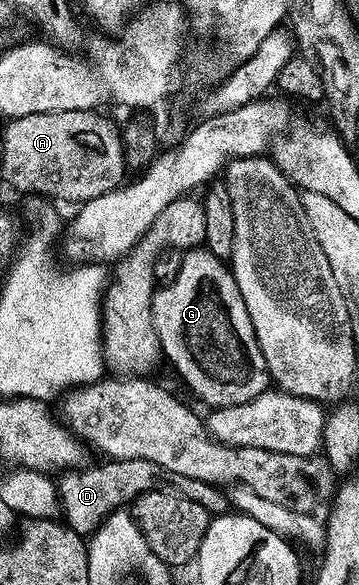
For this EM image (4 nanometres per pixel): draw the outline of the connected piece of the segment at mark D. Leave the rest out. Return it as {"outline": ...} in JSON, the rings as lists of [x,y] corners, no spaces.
{"outline":[[[111,459],[98,466],[88,466],[65,471],[57,481],[59,505],[69,529],[77,534],[89,536],[97,530],[99,524],[107,515],[133,503],[145,491],[172,489],[175,493],[184,495],[186,499],[194,500],[212,516],[225,514],[229,511],[227,495],[215,483],[193,480],[190,476],[168,472],[150,460],[118,460]]]}

